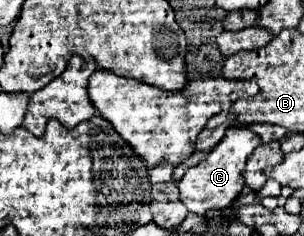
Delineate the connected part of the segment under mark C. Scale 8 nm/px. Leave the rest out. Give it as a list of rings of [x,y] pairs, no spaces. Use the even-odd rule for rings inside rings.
[[[229,127],[225,131],[225,137],[219,141],[217,147],[213,147],[207,159],[203,159],[195,167],[189,167],[183,179],[177,183],[181,191],[181,201],[185,203],[185,207],[197,215],[205,215],[207,209],[229,207],[245,185],[241,173],[245,169],[247,157],[253,153],[257,145],[261,145],[261,139],[249,127]]]

